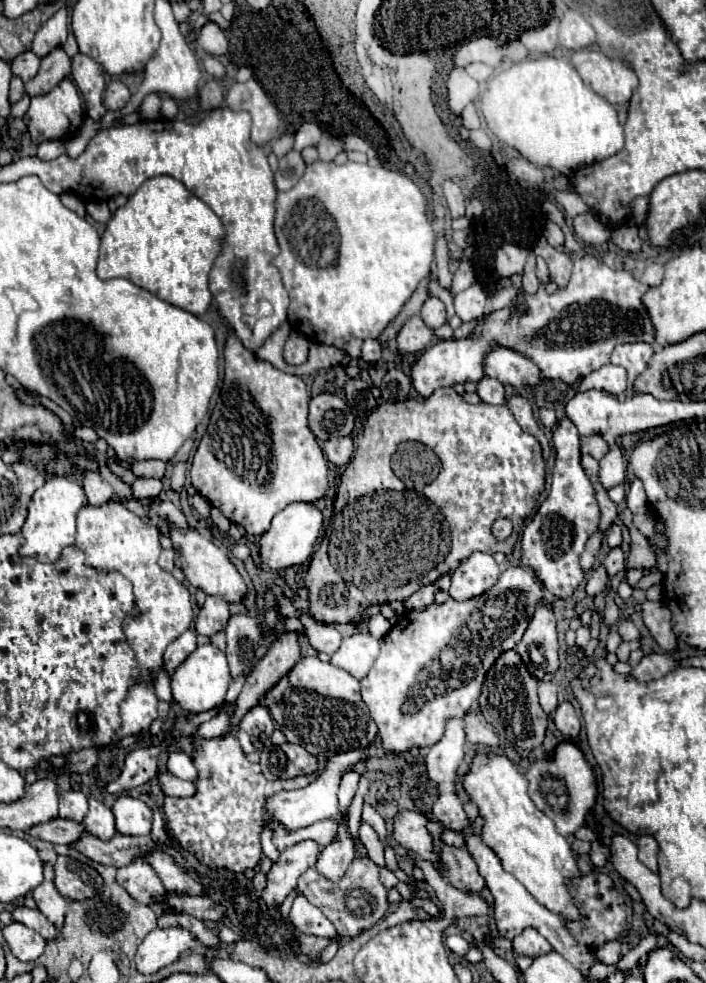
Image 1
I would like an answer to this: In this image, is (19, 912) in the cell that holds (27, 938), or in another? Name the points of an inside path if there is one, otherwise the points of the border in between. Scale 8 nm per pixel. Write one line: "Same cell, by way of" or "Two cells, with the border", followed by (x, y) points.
Two cells, with the border (15, 922), (31, 927), (34, 931), (40, 933), (44, 939), (47, 939), (47, 942)

